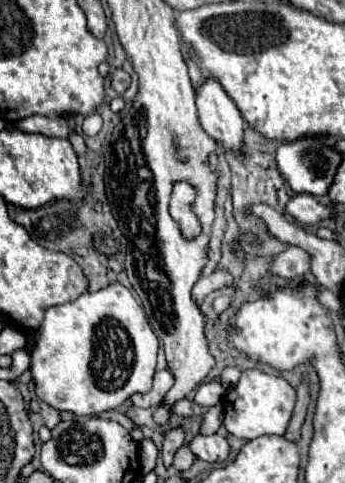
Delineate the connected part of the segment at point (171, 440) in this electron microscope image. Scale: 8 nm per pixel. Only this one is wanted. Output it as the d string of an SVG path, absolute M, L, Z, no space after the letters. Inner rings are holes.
M175 427L175 429L169 429L169 431L163 433L163 449L161 449L161 455L163 455L165 467L171 465L173 455L183 445L183 441L185 441L185 433L183 433L181 427Z

